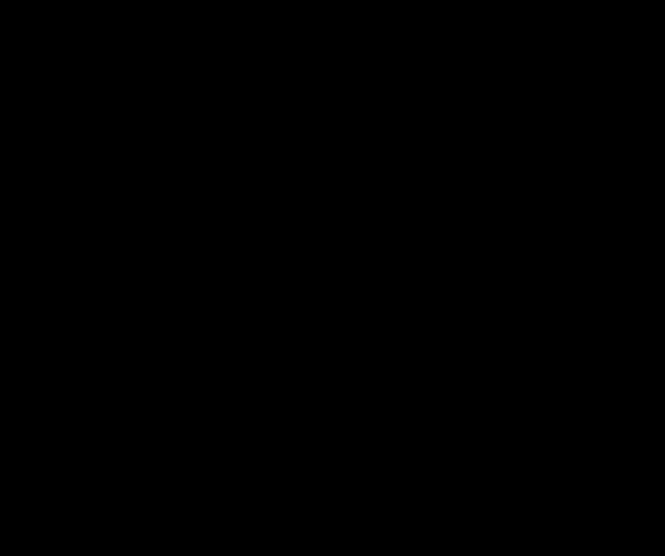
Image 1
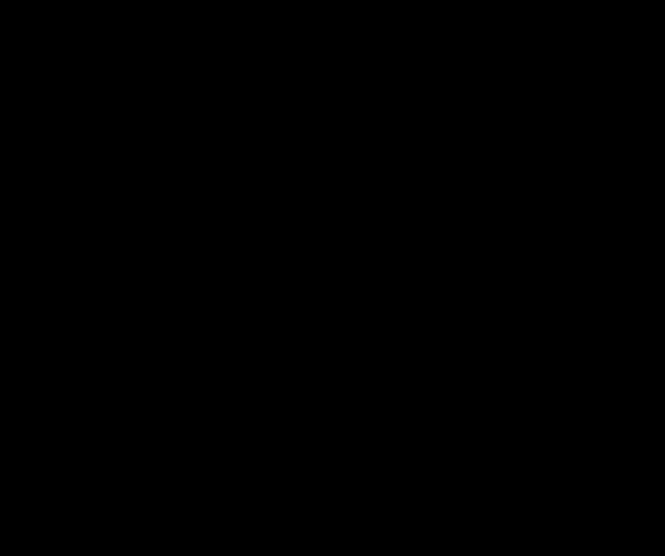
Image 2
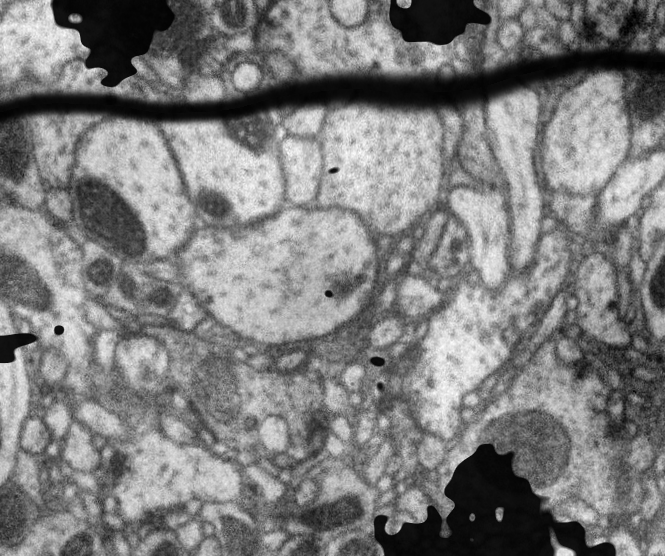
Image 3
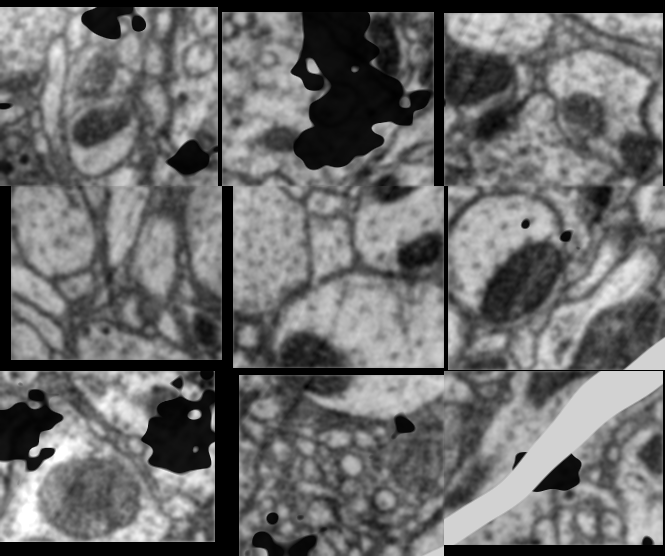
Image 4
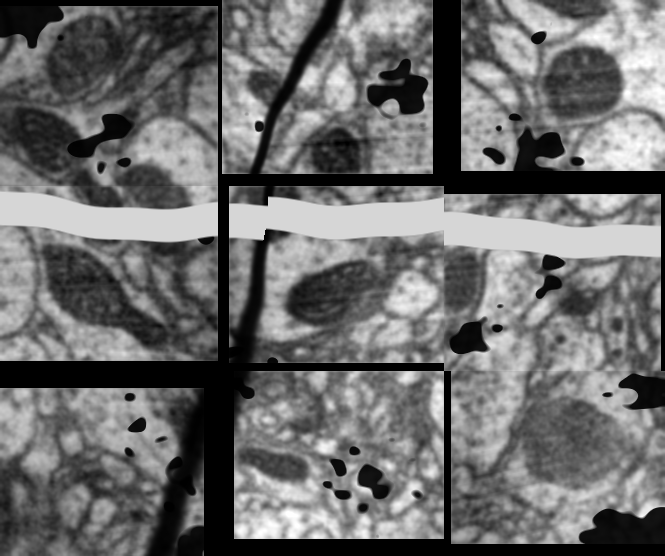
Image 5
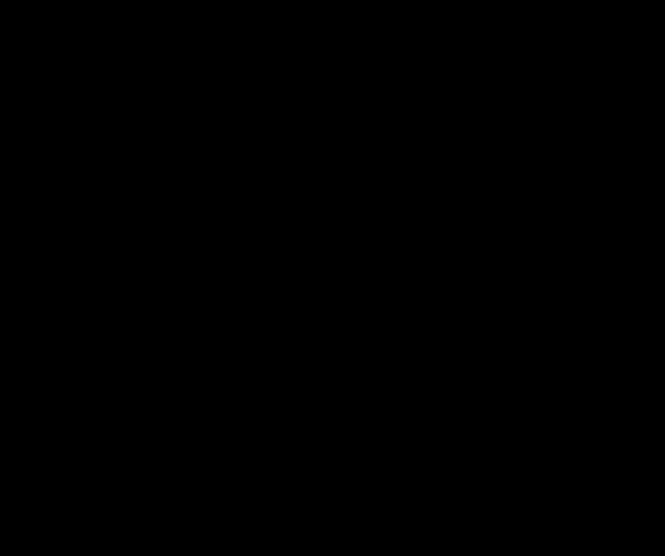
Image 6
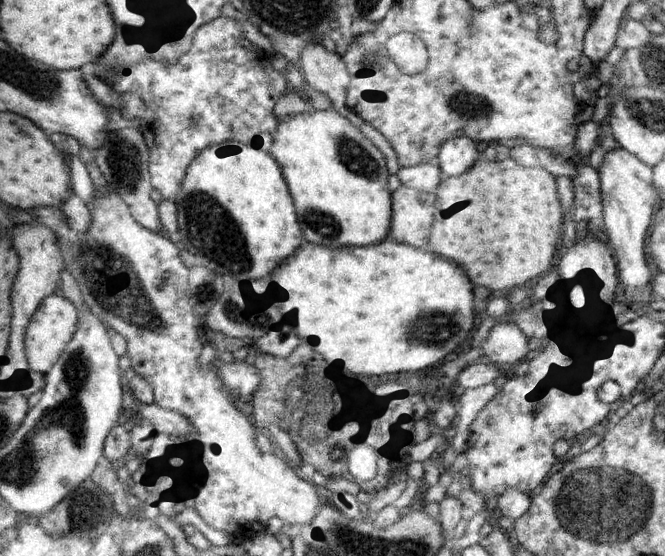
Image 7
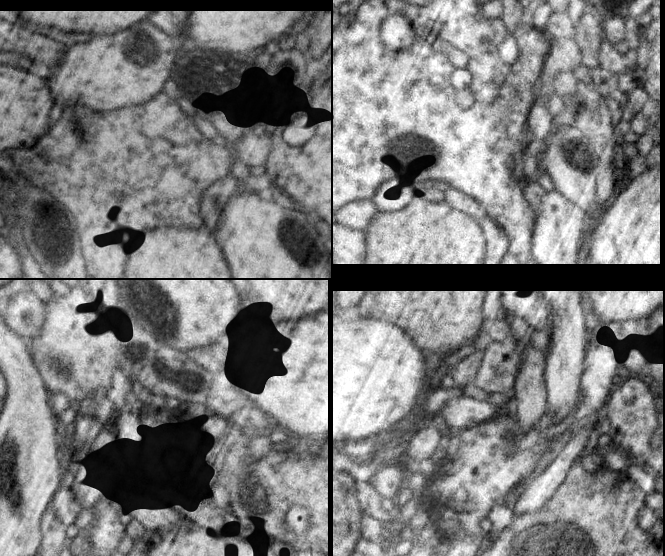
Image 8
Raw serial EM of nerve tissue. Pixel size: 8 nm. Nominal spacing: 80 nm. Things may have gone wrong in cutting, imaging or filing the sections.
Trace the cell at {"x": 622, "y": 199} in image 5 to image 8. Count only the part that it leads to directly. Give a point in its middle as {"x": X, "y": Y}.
{"x": 635, "y": 244}

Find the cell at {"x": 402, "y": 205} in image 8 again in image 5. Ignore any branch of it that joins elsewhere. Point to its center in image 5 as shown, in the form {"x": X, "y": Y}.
{"x": 340, "y": 90}

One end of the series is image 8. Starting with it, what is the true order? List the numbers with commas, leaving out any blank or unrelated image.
8, 3, 7, 4, 5

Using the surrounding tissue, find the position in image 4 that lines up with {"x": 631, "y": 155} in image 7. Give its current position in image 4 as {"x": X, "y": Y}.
{"x": 109, "y": 172}

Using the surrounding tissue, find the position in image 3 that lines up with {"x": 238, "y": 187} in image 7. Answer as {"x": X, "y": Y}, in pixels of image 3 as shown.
{"x": 124, "y": 164}

